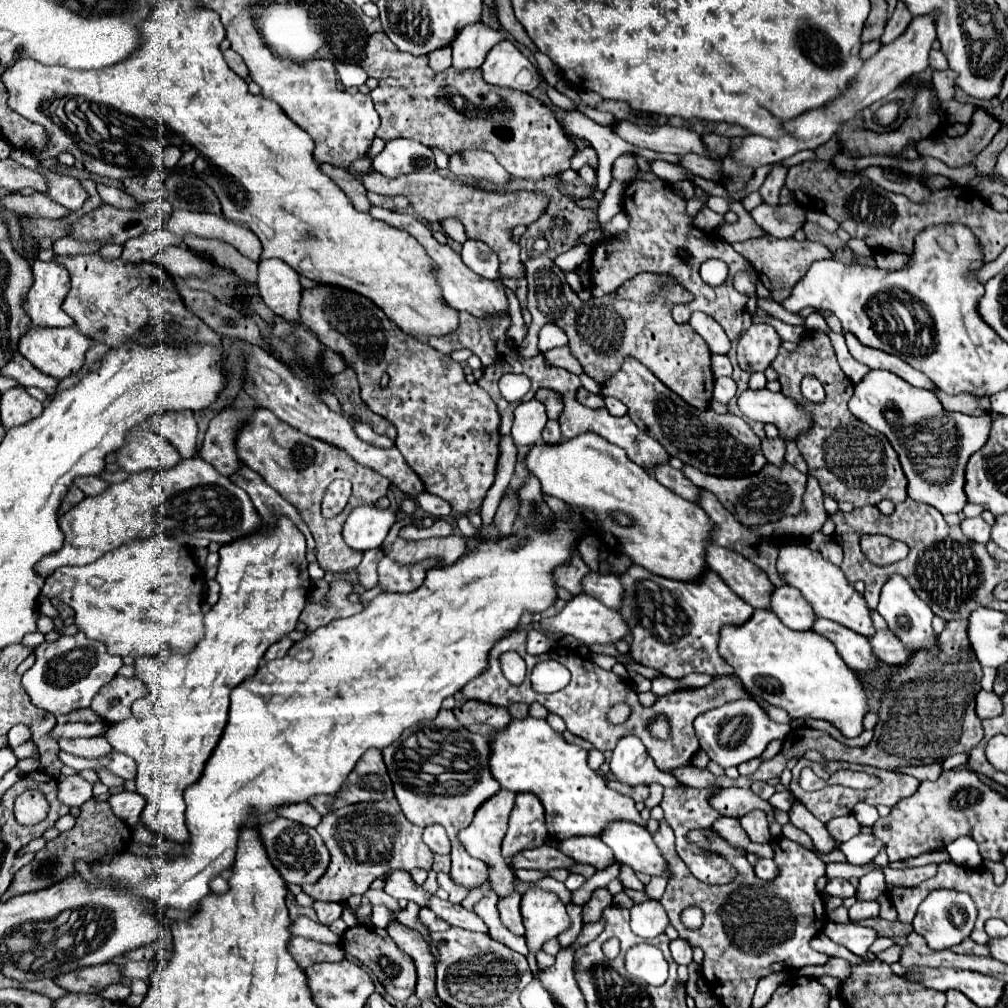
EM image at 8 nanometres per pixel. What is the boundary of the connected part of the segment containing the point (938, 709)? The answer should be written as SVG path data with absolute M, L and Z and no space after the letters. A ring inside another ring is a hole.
M967 620L945 622L945 630L937 638L937 648L941 650L939 658L929 658L929 652L921 650L911 658L909 666L897 666L897 672L893 674L893 680L891 680L891 688L883 694L883 700L881 700L875 736L867 746L851 748L833 740L825 732L819 732L813 728L797 728L789 732L781 752L771 760L765 760L759 766L759 770L751 776L739 776L737 780L731 780L727 776L713 776L707 768L699 770L693 764L671 770L671 774L683 786L693 786L693 788L705 788L705 786L749 788L755 780L769 780L771 776L781 776L787 760L801 758L809 750L821 752L825 760L855 762L861 766L877 766L887 770L893 770L897 766L943 762L953 754L971 752L983 740L981 718L975 712L975 696L981 690L979 682L983 674L981 674L981 664L977 662L969 646L967 624L969 624Z

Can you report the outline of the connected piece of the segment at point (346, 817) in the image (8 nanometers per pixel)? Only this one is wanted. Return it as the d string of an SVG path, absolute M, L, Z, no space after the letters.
M397 800L361 802L331 810L321 818L315 830L321 834L331 854L327 872L317 882L301 886L303 892L315 900L343 902L343 898L349 898L353 894L363 894L365 890L369 890L371 880L382 877L390 870L389 868L431 870L433 852L425 846L421 838L423 830L419 826L413 826L405 818Z

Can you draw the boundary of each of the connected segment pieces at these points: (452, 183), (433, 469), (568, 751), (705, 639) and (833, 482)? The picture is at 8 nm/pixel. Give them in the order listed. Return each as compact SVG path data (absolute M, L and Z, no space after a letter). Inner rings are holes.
M369 172L367 176L359 178L367 190L377 192L377 194L403 194L411 200L411 208L423 216L427 222L441 222L443 218L455 216L463 222L467 236L473 236L477 240L483 240L489 244L499 260L501 276L509 278L521 278L523 276L523 264L519 260L519 244L511 240L511 230L515 228L515 222L535 222L547 208L549 196L539 192L539 190L517 190L517 192L487 192L469 184L463 184L461 180L451 180L445 176L439 176L437 172L423 174L423 172L413 172L397 178L385 178L383 174Z
M317 286L317 288L313 288L313 290L303 290L303 298L301 298L301 304L299 304L299 314L301 314L301 322L303 322L305 326L309 326L309 330L313 330L313 334L317 334L319 342L321 342L325 348L337 352L337 354L345 360L345 366L351 368L351 370L357 374L357 380L359 380L359 386L361 386L361 400L367 404L367 408L395 424L395 428L397 428L395 446L399 448L399 452L403 454L403 458L405 458L405 462L411 466L411 470L423 480L425 490L427 490L429 494L435 494L435 496L447 500L447 502L451 504L453 512L457 512L457 514L473 514L473 512L479 512L481 502L483 502L483 498L485 498L485 492L491 488L491 484L493 484L493 480L495 480L495 468L497 468L497 456L499 456L497 444L499 444L499 440L501 440L501 436L499 436L499 422L501 422L501 418L499 418L497 406L495 406L495 402L489 398L489 394L487 394L483 388L479 388L477 384L467 384L461 364L453 362L451 356L447 356L447 354L443 354L443 352L431 348L427 342L421 342L421 340L417 340L417 338L405 334L403 330L399 330L399 328L397 328L385 314L381 314L381 310L379 310L371 300L367 300L367 298L361 298L361 296L357 296L357 294L349 294L347 290L341 290L341 288L335 288L335 286ZM383 374L389 376L389 384L387 384L387 386L381 386Z
M531 716L513 720L505 730L495 734L491 750L491 774L503 788L511 792L525 790L539 796L545 806L545 824L551 838L567 840L571 836L601 836L605 826L615 820L627 820L647 828L635 802L629 796L611 790L605 778L589 768L589 752L575 744L567 744L545 720Z
M631 566L621 576L625 596L621 614L633 628L631 658L655 668L669 678L683 678L691 672L733 674L733 668L719 656L719 632L723 626L741 626L753 616L753 606L741 600L715 572L707 570L699 582L675 582Z
M805 330L805 336L797 344L795 352L781 348L771 366L779 372L783 386L781 392L795 398L797 402L805 400L799 390L803 376L815 376L825 388L825 400L821 404L809 402L805 406L813 412L815 424L797 440L797 446L809 466L809 474L819 480L823 492L835 502L851 502L855 508L865 504L879 504L881 500L891 500L895 504L903 502L907 498L907 478L901 470L899 458L881 432L873 430L865 422L859 422L847 408L847 400L853 396L853 382L837 364L829 336Z

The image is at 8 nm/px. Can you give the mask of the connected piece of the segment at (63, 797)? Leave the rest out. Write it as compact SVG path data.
M79 774L75 776L61 776L59 782L59 794L57 798L65 804L65 806L83 806L83 802L87 802L93 794L91 794L91 784L81 778Z

